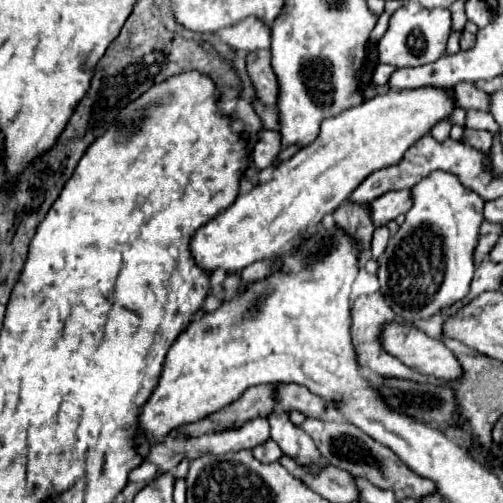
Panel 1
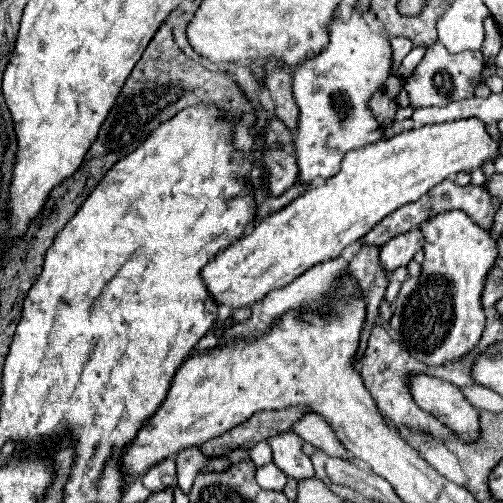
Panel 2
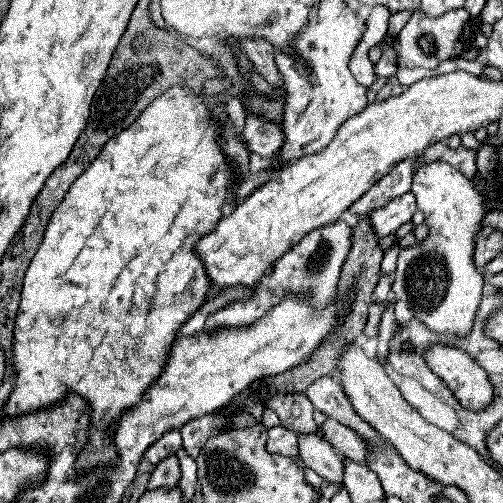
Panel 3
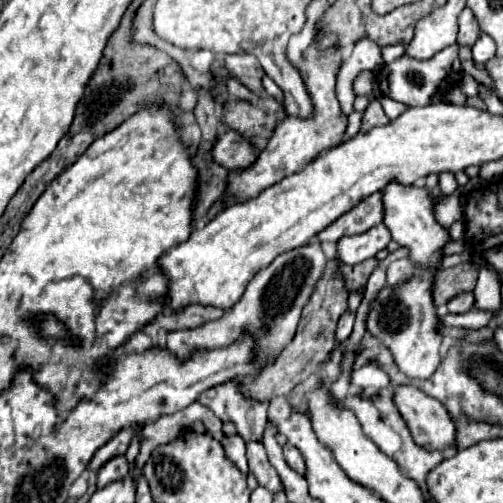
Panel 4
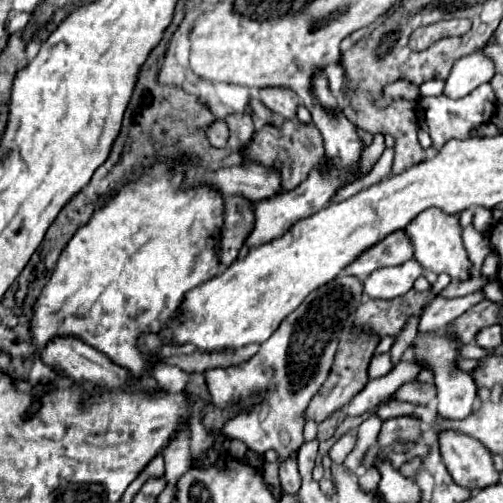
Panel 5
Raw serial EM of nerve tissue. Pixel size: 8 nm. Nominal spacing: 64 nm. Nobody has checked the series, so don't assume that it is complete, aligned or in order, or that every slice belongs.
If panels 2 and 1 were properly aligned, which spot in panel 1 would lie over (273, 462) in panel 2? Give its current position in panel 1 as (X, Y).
(270, 433)

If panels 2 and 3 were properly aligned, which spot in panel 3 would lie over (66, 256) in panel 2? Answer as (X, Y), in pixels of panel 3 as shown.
(63, 234)

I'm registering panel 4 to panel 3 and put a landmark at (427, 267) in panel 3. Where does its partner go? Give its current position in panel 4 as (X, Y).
(394, 298)

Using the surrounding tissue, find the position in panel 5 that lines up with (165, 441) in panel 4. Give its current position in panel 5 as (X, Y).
(199, 474)

